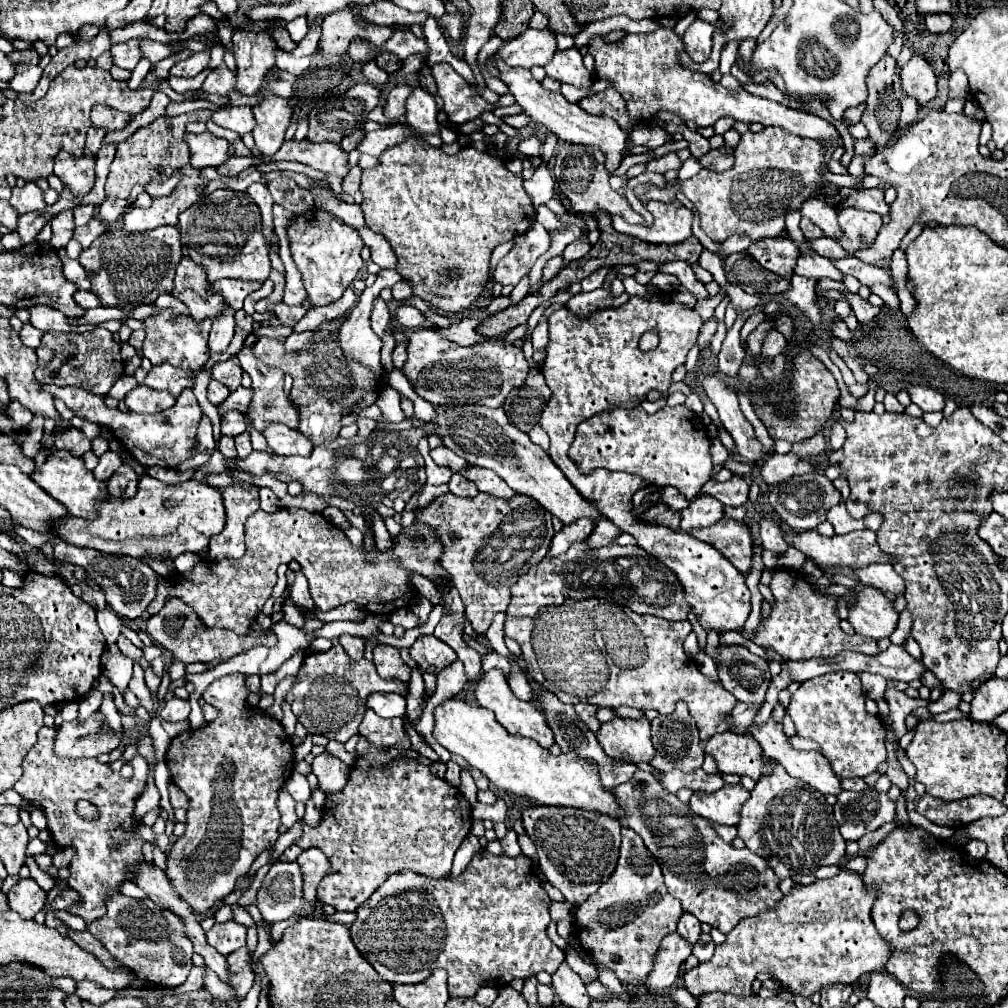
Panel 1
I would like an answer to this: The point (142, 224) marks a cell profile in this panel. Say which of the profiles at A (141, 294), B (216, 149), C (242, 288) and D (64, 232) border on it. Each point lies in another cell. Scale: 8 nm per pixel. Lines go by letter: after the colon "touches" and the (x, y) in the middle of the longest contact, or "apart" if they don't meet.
A: touches (150, 229)
B: touches (193, 166)
C: apart
D: apart

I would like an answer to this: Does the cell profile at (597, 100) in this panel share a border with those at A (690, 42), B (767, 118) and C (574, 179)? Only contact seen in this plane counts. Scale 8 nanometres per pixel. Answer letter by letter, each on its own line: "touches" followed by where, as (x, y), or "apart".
A: apart
B: touches (625, 104)
C: apart

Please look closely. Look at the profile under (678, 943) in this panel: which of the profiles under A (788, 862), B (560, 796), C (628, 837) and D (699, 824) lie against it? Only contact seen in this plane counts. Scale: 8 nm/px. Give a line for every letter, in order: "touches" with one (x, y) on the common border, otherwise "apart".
A: apart
B: apart
C: touches (655, 958)
D: apart

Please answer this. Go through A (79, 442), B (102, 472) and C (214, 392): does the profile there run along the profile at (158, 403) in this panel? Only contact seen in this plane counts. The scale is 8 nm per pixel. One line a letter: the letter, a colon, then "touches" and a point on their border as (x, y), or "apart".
A: apart
B: apart
C: apart

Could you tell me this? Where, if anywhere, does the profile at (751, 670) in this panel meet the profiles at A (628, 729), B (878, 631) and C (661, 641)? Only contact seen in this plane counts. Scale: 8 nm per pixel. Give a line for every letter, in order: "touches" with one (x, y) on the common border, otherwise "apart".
A: apart
B: apart
C: touches (728, 691)

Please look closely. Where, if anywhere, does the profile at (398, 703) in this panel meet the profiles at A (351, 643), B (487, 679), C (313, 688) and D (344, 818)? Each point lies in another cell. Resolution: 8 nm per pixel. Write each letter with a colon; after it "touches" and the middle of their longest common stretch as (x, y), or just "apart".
A: apart
B: apart
C: touches (383, 692)
D: touches (381, 716)

